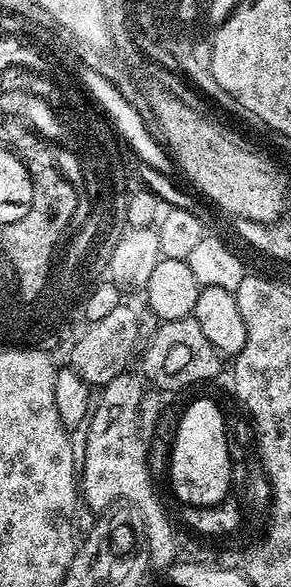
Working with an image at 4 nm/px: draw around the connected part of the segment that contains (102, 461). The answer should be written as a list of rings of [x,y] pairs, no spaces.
[[[126,371],[109,378],[100,386],[101,394],[98,397],[96,394],[95,404],[84,430],[85,454],[82,457],[80,454],[79,457],[79,497],[84,504],[86,501],[91,508],[97,509],[96,511],[104,511],[120,501],[135,505],[145,520],[150,566],[154,570],[165,571],[178,560],[177,537],[173,534],[173,525],[169,522],[164,507],[157,502],[152,487],[137,485],[145,477],[149,457],[145,454],[145,441],[141,438],[143,430],[139,415],[143,381],[136,372],[134,373]]]

